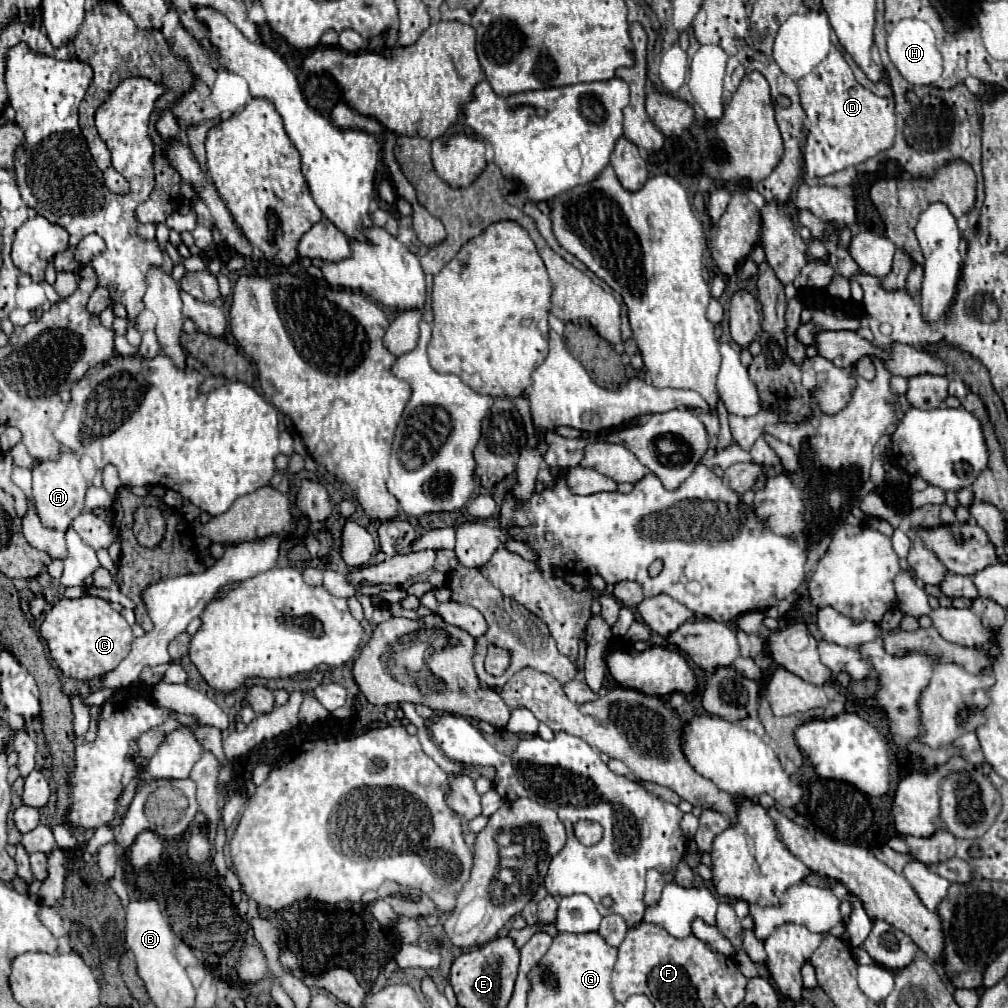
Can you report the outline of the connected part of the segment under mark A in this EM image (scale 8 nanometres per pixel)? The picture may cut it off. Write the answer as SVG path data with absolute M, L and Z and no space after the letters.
M75 452L61 454L59 460L47 460L33 468L33 498L37 502L37 512L41 524L55 530L67 530L71 520L83 512L83 498L87 490L85 479L91 480L89 486L102 486L103 472L95 468L93 460L88 456L81 456Z

